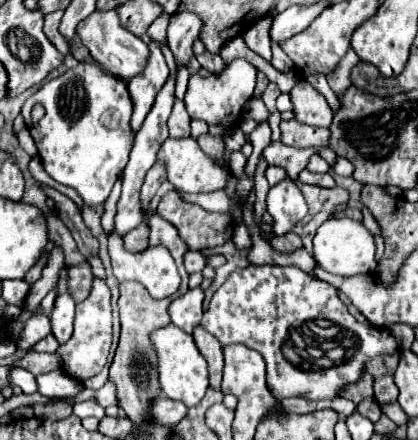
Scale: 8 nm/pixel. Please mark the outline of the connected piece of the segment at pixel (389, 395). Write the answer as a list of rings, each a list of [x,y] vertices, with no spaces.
[[[384,375],[384,377],[374,379],[374,397],[376,397],[378,403],[396,401],[398,389],[396,389],[396,385],[392,381],[392,375]]]

